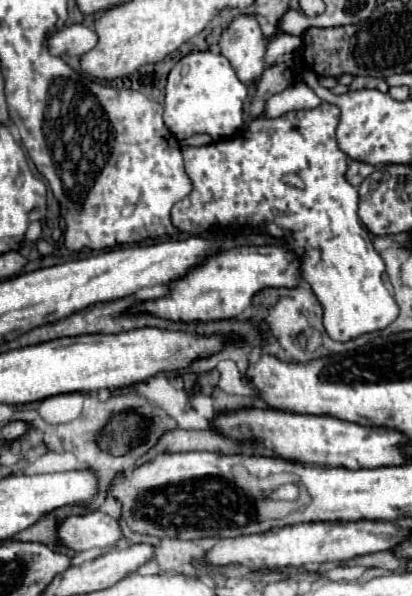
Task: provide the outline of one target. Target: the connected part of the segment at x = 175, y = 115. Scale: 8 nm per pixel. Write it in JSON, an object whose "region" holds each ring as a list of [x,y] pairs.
{"region":[[[213,51],[189,53],[171,69],[165,88],[165,125],[183,141],[195,133],[207,133],[215,141],[233,137],[243,127],[243,101],[249,87],[237,77],[231,63]]]}

